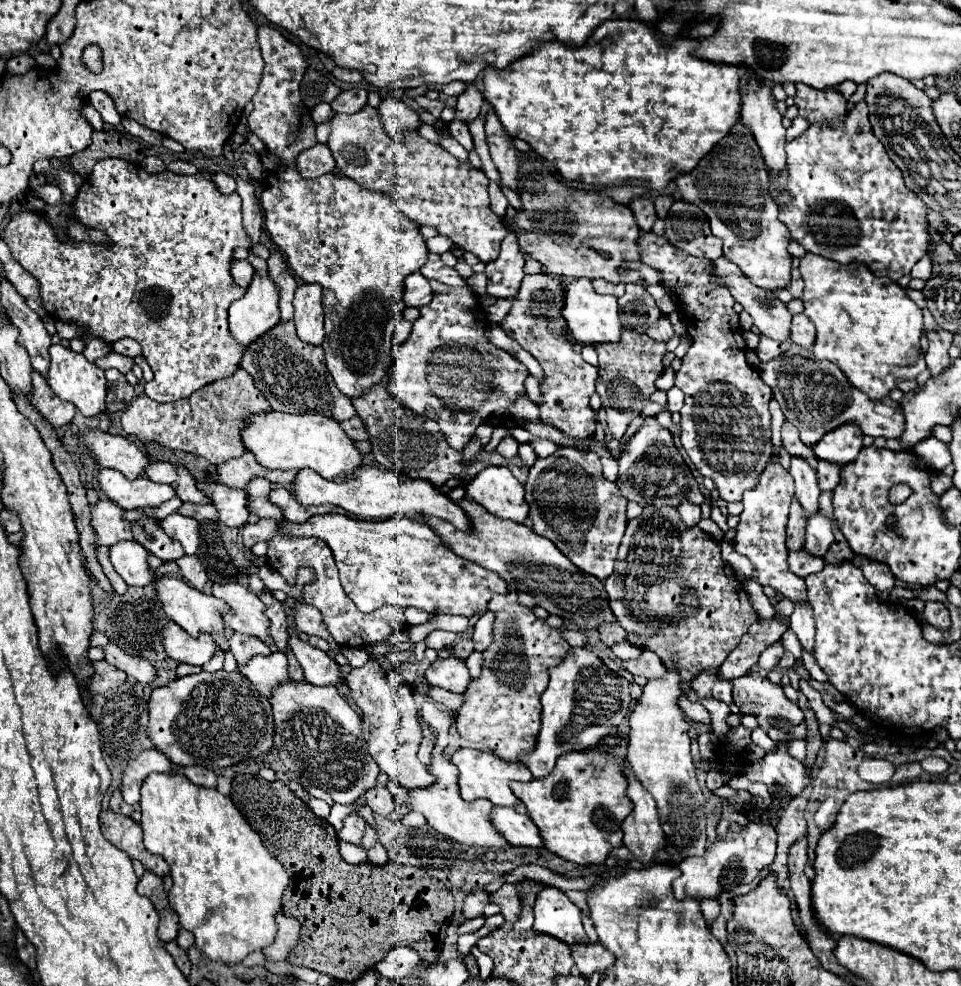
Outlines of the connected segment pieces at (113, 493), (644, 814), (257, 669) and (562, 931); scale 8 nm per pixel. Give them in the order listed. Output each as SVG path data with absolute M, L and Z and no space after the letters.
M100 469L96 483L106 493L106 497L122 509L156 507L174 497L174 491L170 491L170 487L162 487L146 477L130 481L114 469Z
M628 761L622 763L620 771L622 775L626 775L626 781L628 781L626 797L634 805L632 813L622 821L622 831L624 831L622 843L634 853L638 861L648 865L654 861L654 853L658 849L664 849L664 839L666 839L660 827L656 801L636 779Z
M274 651L268 657L254 655L244 667L238 667L238 671L254 685L262 695L270 695L270 689L278 683L288 683L290 675L286 671L288 659L286 655Z
M546 887L536 895L532 929L568 945L574 945L574 933L582 939L586 937L582 929L582 911L556 887Z

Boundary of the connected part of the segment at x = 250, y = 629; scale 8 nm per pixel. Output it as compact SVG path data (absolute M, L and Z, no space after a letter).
M214 583L212 595L216 599L222 599L230 607L230 613L222 615L224 623L230 629L246 633L246 635L254 635L266 641L268 647L272 647L270 637L268 637L270 621L266 621L264 603L260 601L256 593L252 593L248 587L240 583L222 583L222 585Z

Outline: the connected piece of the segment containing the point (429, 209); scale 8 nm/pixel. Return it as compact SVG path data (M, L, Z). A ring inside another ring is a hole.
M368 105L354 115L334 115L326 145L334 155L336 167L346 177L370 191L390 193L400 209L418 225L436 227L440 235L450 237L464 251L476 253L484 263L498 257L508 229L490 211L488 177L470 163L458 161L446 149L416 133L406 135L406 145L396 143L386 135L378 119L378 109Z

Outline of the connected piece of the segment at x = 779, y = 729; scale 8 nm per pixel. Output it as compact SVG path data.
M746 673L740 679L732 679L732 695L734 695L734 703L740 707L740 713L754 715L758 719L758 725L770 735L770 739L774 741L806 739L804 713L796 703L792 703L784 695L782 687L770 683L764 673Z

